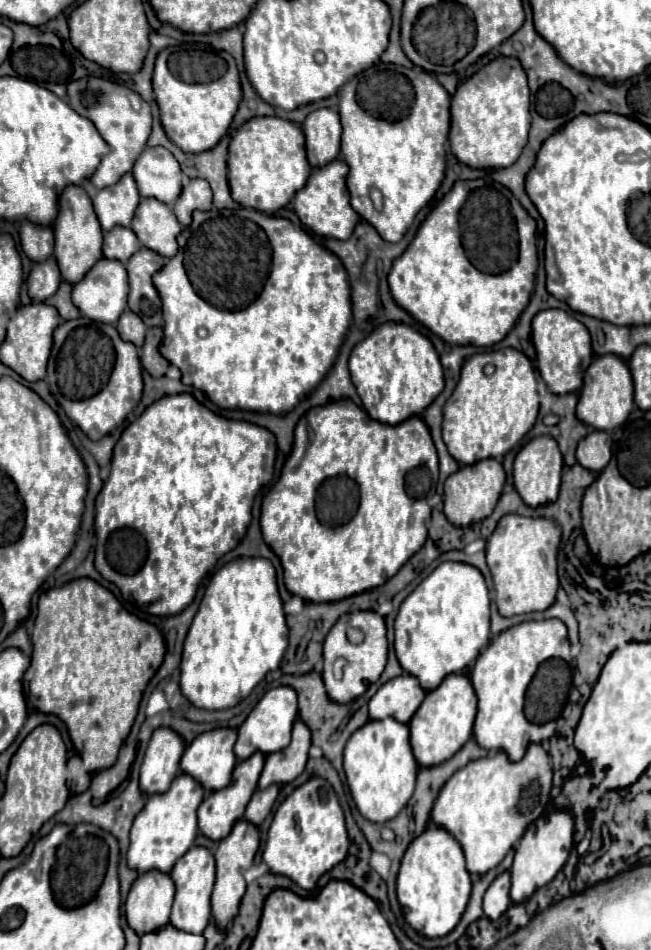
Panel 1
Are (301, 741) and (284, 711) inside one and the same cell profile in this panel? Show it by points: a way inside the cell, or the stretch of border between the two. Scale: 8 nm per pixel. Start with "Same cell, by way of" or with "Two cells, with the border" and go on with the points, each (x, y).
Two cells, with the border (266, 756), (269, 753), (281, 751), (281, 749), (285, 749), (289, 745), (293, 725), (296, 718), (298, 718)

